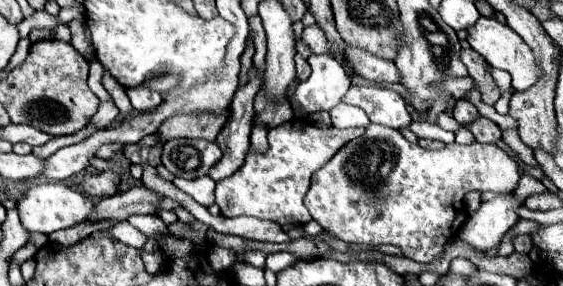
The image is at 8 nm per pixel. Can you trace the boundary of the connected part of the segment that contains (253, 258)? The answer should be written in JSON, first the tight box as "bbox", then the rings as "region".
{"bbox":[237,251,265,269],"region":[[[245,251],[243,255],[237,255],[237,259],[247,265],[253,265],[257,269],[265,267],[265,253],[261,253],[261,251]]]}

